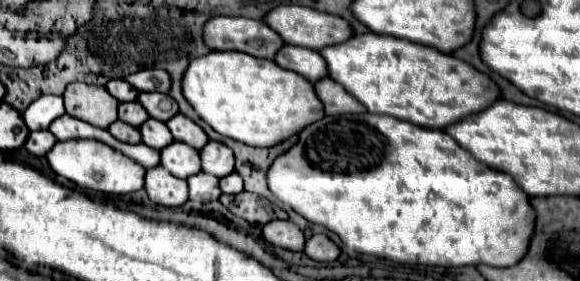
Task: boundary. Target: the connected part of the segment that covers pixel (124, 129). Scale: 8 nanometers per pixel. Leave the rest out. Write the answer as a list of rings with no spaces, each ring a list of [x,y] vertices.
[[[121,120],[113,122],[107,130],[111,132],[111,136],[115,136],[121,142],[127,142],[127,144],[139,144],[141,142],[139,130],[133,128],[133,126],[129,126],[129,124],[125,124],[125,122],[121,122]]]

